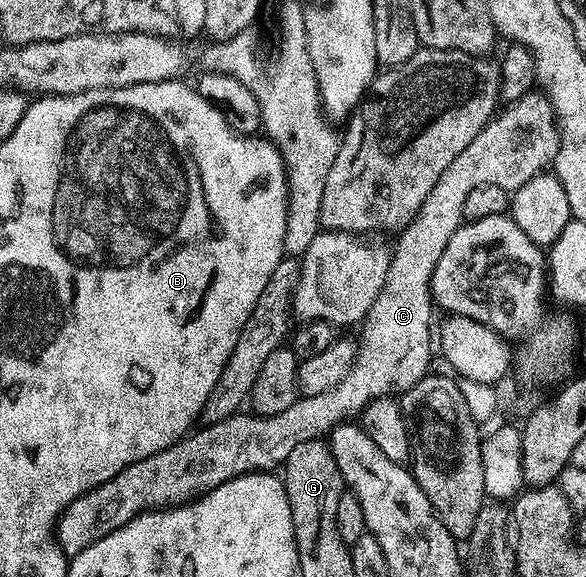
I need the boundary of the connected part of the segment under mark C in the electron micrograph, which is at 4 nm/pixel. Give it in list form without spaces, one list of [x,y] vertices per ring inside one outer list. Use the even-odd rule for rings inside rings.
[[[530,92],[521,96],[521,100],[500,109],[487,126],[481,128],[477,136],[473,136],[473,144],[469,144],[469,148],[465,148],[465,152],[461,152],[461,156],[457,156],[457,160],[453,160],[453,164],[449,164],[449,168],[441,172],[441,180],[433,184],[433,192],[425,196],[425,204],[421,204],[415,219],[398,235],[399,243],[394,243],[385,284],[381,284],[381,292],[377,292],[373,308],[369,308],[366,318],[361,323],[363,339],[358,339],[355,362],[351,365],[345,380],[341,380],[337,388],[321,392],[321,396],[300,396],[293,404],[289,404],[289,408],[285,408],[285,412],[276,414],[240,412],[220,422],[200,425],[194,432],[188,433],[186,438],[174,442],[169,448],[153,456],[145,456],[145,460],[137,460],[137,464],[129,464],[129,468],[117,472],[113,480],[105,480],[97,488],[79,494],[77,500],[73,500],[69,508],[65,508],[57,523],[57,541],[63,553],[68,556],[80,554],[85,548],[89,548],[89,544],[97,544],[97,540],[109,536],[109,532],[117,532],[117,528],[129,524],[129,520],[147,513],[148,510],[181,506],[242,474],[274,471],[282,467],[287,461],[289,452],[293,452],[297,444],[305,444],[314,438],[320,439],[332,426],[340,426],[342,422],[358,419],[373,400],[402,395],[404,390],[413,388],[413,384],[426,378],[433,366],[431,277],[437,268],[441,252],[445,252],[445,244],[449,244],[449,236],[453,236],[453,232],[457,232],[457,228],[465,221],[463,217],[465,196],[469,196],[473,188],[481,188],[481,184],[497,184],[497,188],[514,192],[521,188],[521,184],[525,184],[525,180],[533,180],[533,176],[544,173],[554,163],[558,151],[559,124],[555,120],[555,109],[546,94]]]

